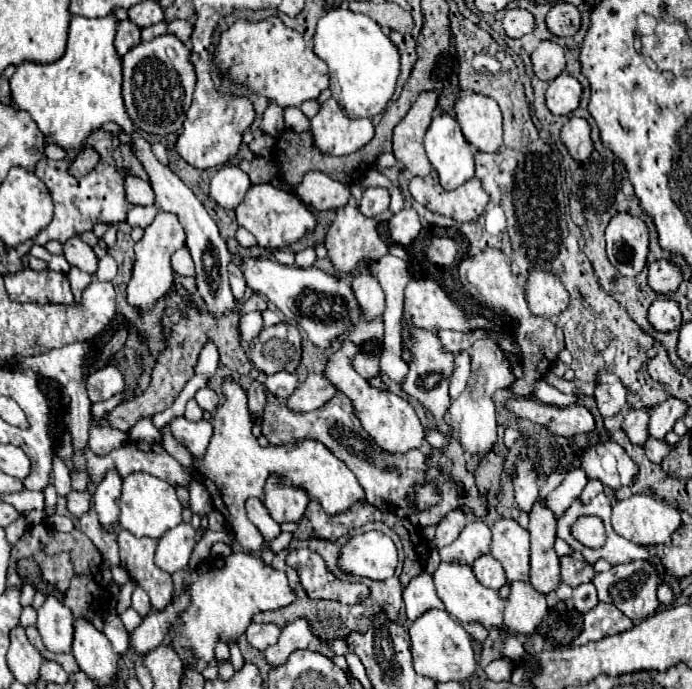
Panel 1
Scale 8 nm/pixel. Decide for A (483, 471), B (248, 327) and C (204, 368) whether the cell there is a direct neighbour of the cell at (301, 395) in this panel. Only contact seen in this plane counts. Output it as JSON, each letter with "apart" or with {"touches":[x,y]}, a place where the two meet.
{"A":"apart","B":"apart","C":"apart"}

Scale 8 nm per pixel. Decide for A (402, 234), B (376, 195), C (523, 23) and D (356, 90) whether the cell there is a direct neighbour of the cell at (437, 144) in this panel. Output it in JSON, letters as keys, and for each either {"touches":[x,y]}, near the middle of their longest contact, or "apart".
{"A":"apart","B":"apart","C":"apart","D":"apart"}

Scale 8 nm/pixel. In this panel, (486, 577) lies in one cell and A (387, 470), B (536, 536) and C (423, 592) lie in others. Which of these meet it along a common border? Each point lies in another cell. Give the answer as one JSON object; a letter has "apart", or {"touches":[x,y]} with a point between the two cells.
{"A":"apart","B":"apart","C":"apart"}

